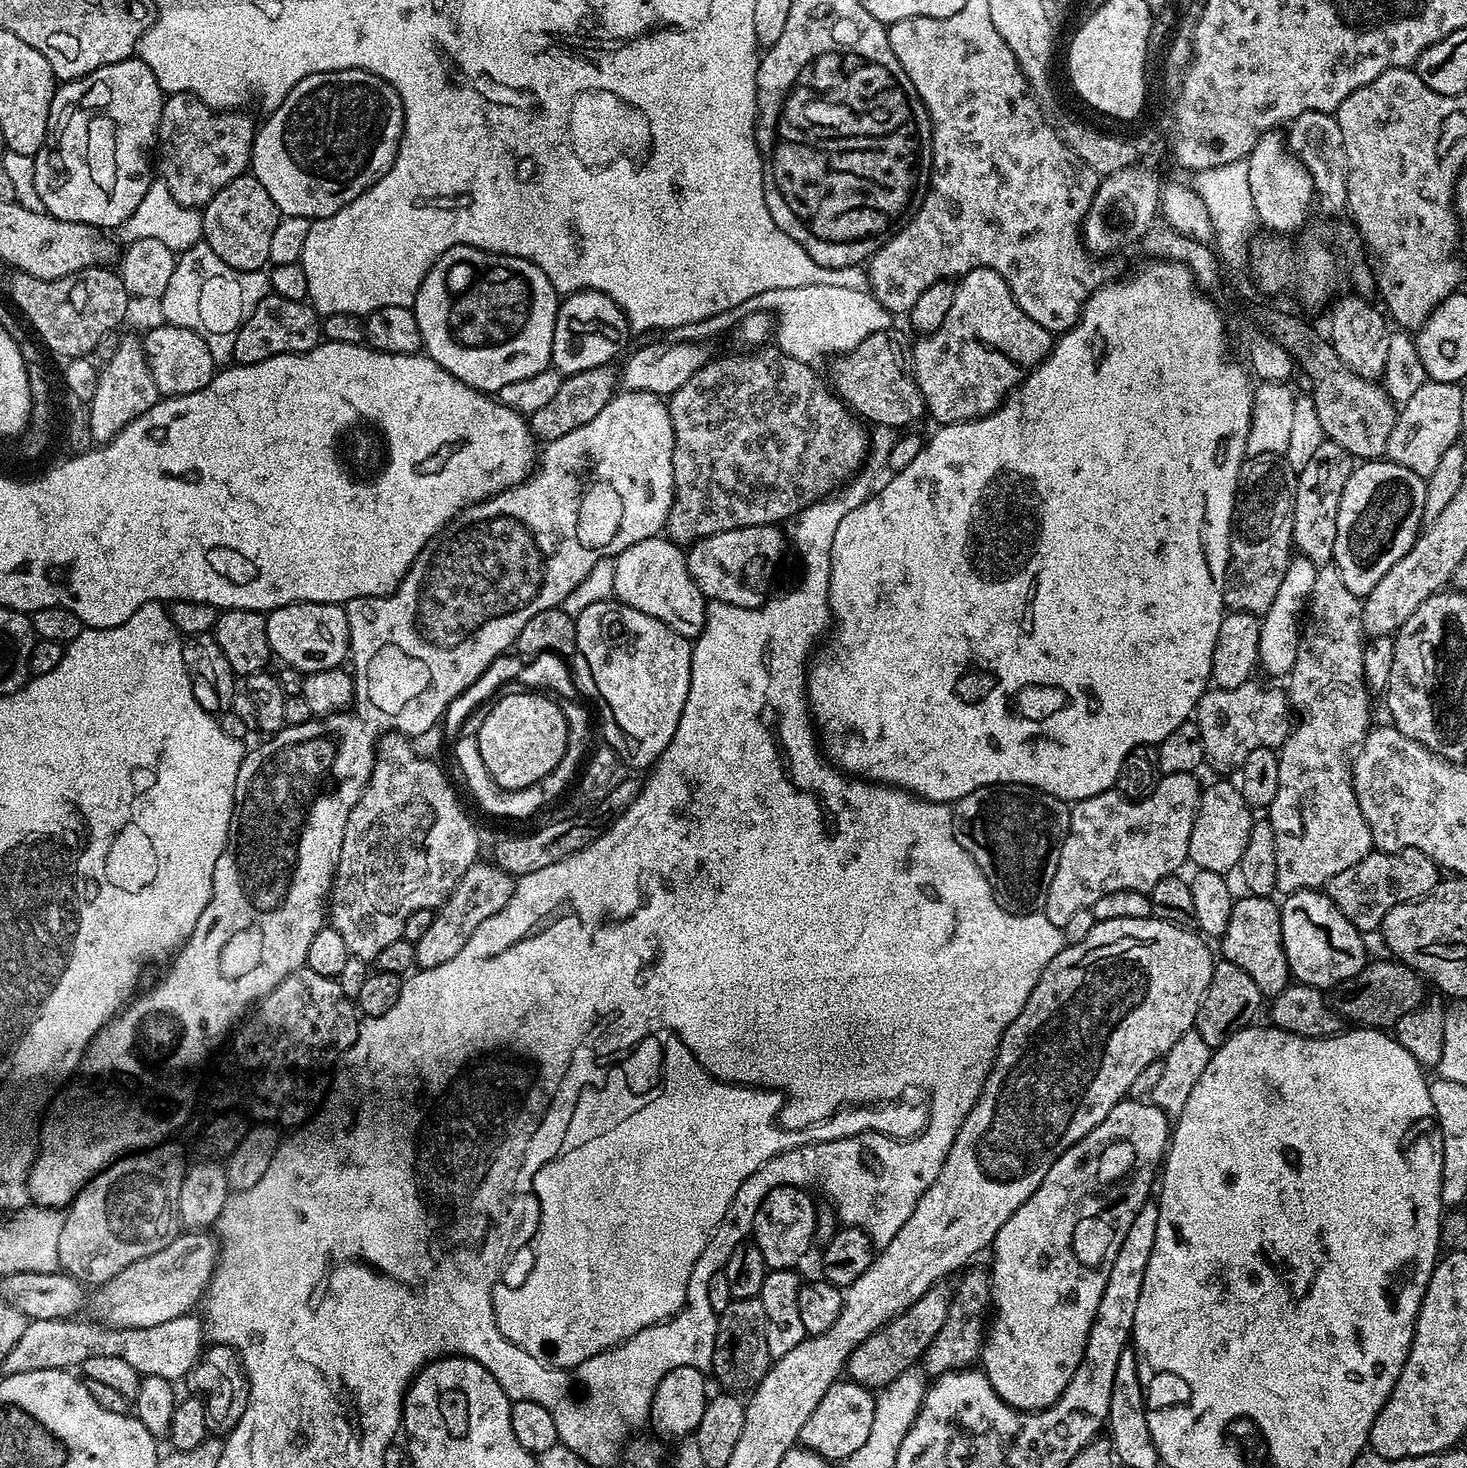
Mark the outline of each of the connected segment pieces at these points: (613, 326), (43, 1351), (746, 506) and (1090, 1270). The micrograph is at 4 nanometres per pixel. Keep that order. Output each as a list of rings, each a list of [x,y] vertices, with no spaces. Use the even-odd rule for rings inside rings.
[[[581,290],[565,295],[556,310],[551,367],[561,377],[566,377],[609,364],[617,359],[615,356],[620,351],[625,351],[624,339],[627,336],[630,336],[628,320],[606,294]]]
[[[194,1314],[141,1328],[109,1328],[99,1322],[80,1322],[76,1318],[29,1320],[26,1334],[22,1334],[14,1350],[6,1354],[3,1371],[7,1374],[30,1374],[30,1370],[76,1370],[84,1365],[86,1358],[109,1357],[122,1358],[129,1366],[134,1366],[141,1377],[157,1376],[179,1382],[187,1377],[206,1348],[204,1325]]]
[[[760,346],[745,352],[748,352],[745,356],[720,356],[717,360],[716,357],[709,359],[707,364],[702,365],[688,379],[686,386],[678,386],[678,390],[666,400],[670,422],[674,426],[672,454],[674,500],[668,515],[666,536],[667,539],[681,546],[691,546],[695,540],[726,530],[738,530],[746,526],[762,526],[763,524],[779,525],[784,522],[780,520],[791,521],[797,512],[816,503],[817,500],[823,500],[837,486],[843,485],[857,475],[865,467],[870,455],[869,429],[862,423],[861,417],[857,416],[827,383],[824,385],[820,381],[819,374],[815,372],[817,369],[811,363],[795,360],[776,346]]]
[[[1125,1098],[1118,1106],[1114,1106],[1114,1110],[1110,1110],[1108,1117],[1098,1126],[1094,1126],[1094,1130],[1090,1130],[1086,1138],[1082,1138],[1073,1148],[1066,1150],[1054,1162],[1054,1166],[1050,1166],[1038,1190],[1034,1190],[1034,1194],[1026,1198],[1026,1202],[1022,1202],[1022,1206],[1018,1206],[1018,1210],[1014,1210],[1014,1214],[1006,1218],[1006,1222],[1002,1222],[1002,1230],[998,1230],[998,1234],[992,1239],[990,1245],[990,1252],[993,1252],[992,1268],[990,1267],[992,1299],[990,1304],[994,1312],[996,1308],[996,1317],[993,1320],[991,1317],[979,1363],[982,1365],[982,1371],[990,1378],[990,1384],[994,1386],[994,1390],[1012,1408],[1020,1408],[1023,1412],[1039,1412],[1042,1408],[1049,1408],[1060,1397],[1062,1390],[1066,1390],[1070,1378],[1074,1378],[1074,1370],[1078,1370],[1082,1362],[1090,1326],[1096,1317],[1098,1302],[1102,1302],[1102,1290],[1106,1290],[1106,1278],[1110,1278],[1114,1258],[1118,1258],[1122,1238],[1126,1238],[1126,1230],[1130,1230],[1130,1222],[1134,1222],[1134,1214],[1138,1214],[1138,1210],[1142,1210],[1142,1206],[1149,1203],[1151,1196],[1148,1195],[1151,1192],[1153,1195],[1154,1181],[1161,1171],[1164,1153],[1167,1152],[1170,1143],[1170,1116],[1168,1120],[1167,1114],[1162,1109],[1155,1108],[1154,1105],[1148,1103],[1150,1102],[1145,1102],[1143,1099]]]

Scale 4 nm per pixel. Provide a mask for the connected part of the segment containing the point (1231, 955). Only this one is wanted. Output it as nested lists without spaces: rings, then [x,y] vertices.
[[[1244,894],[1237,899],[1230,910],[1230,918],[1223,936],[1219,937],[1219,955],[1225,960],[1234,962],[1238,970],[1246,970],[1254,978],[1261,997],[1271,998],[1287,988],[1290,983],[1288,959],[1282,942],[1282,922],[1280,909],[1275,899],[1267,896]]]

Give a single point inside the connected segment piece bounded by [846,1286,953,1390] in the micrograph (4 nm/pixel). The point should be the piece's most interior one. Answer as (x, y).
(875, 1363)

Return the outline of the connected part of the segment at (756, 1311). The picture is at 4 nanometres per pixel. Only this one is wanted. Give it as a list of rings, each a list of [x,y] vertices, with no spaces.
[[[759,1296],[742,1298],[741,1300],[729,1299],[725,1308],[721,1307],[716,1321],[716,1345],[714,1346],[714,1358],[712,1359],[711,1375],[716,1375],[716,1380],[724,1390],[751,1390],[762,1382],[762,1378],[768,1373],[768,1369],[774,1359],[770,1350],[766,1350],[766,1310],[762,1307]]]

